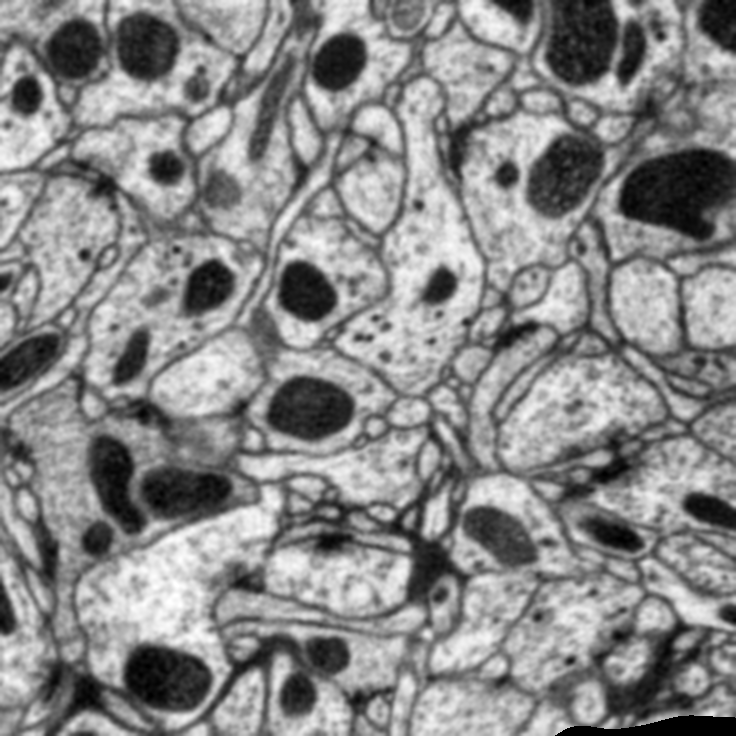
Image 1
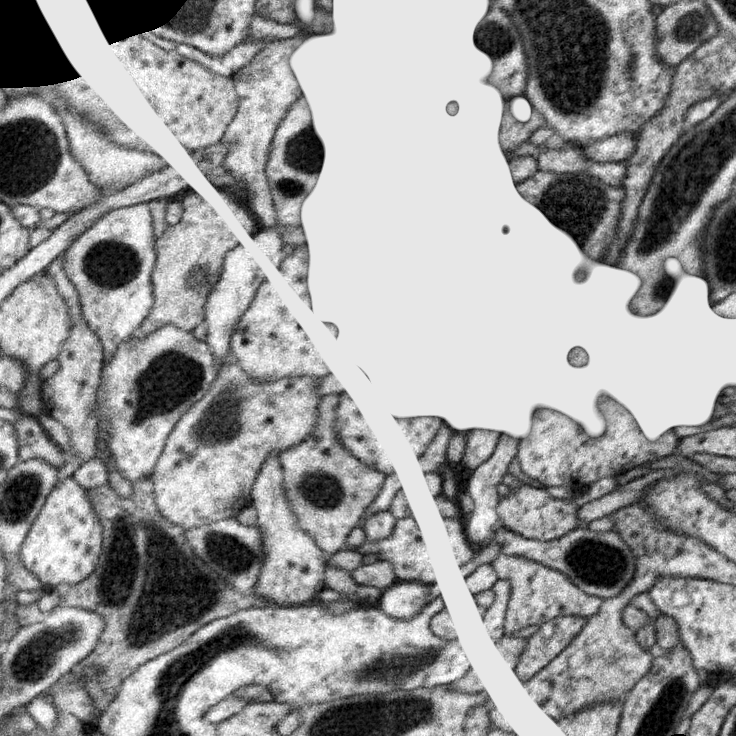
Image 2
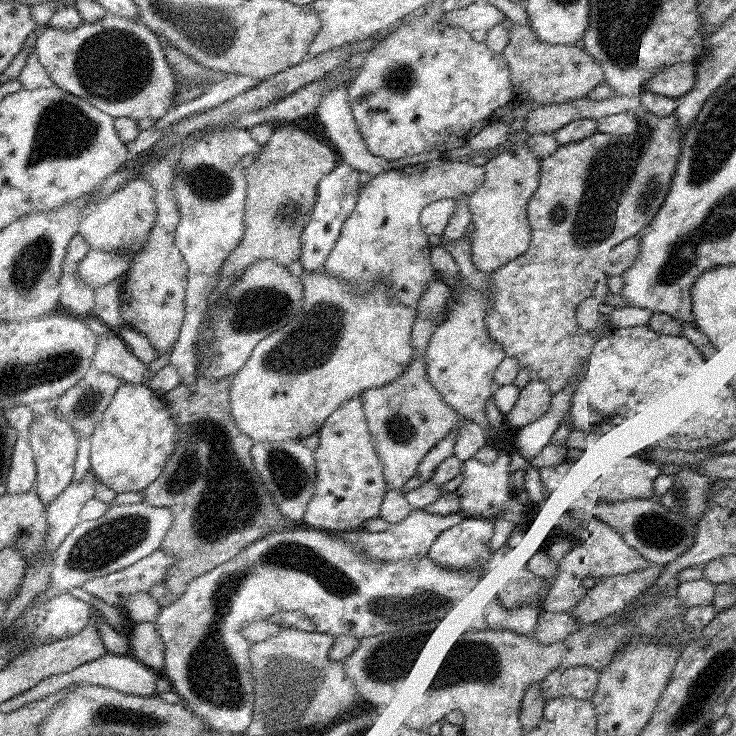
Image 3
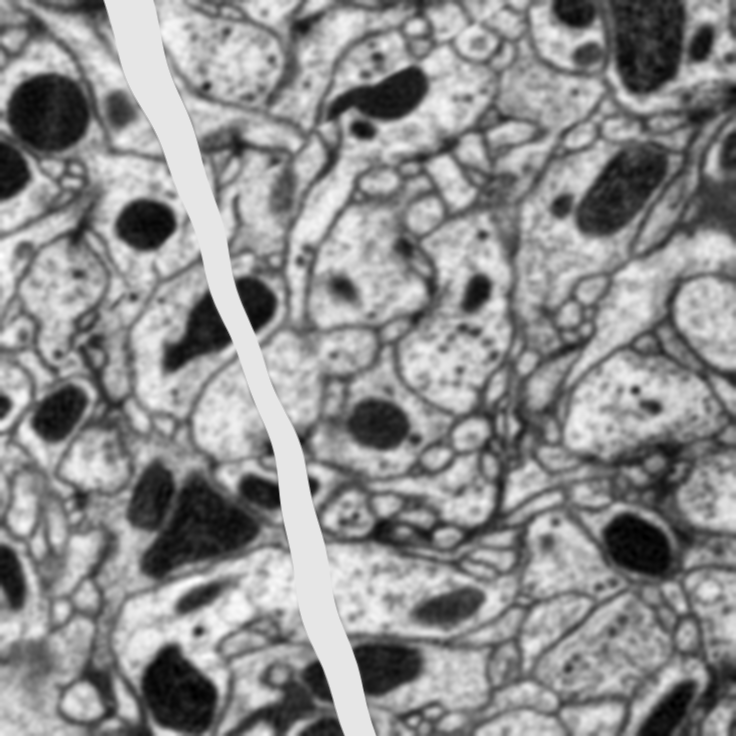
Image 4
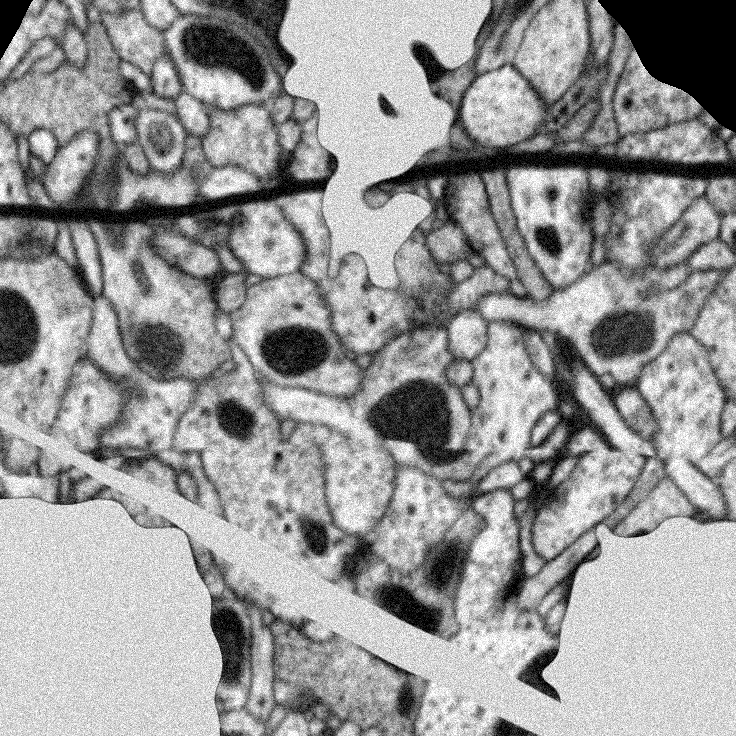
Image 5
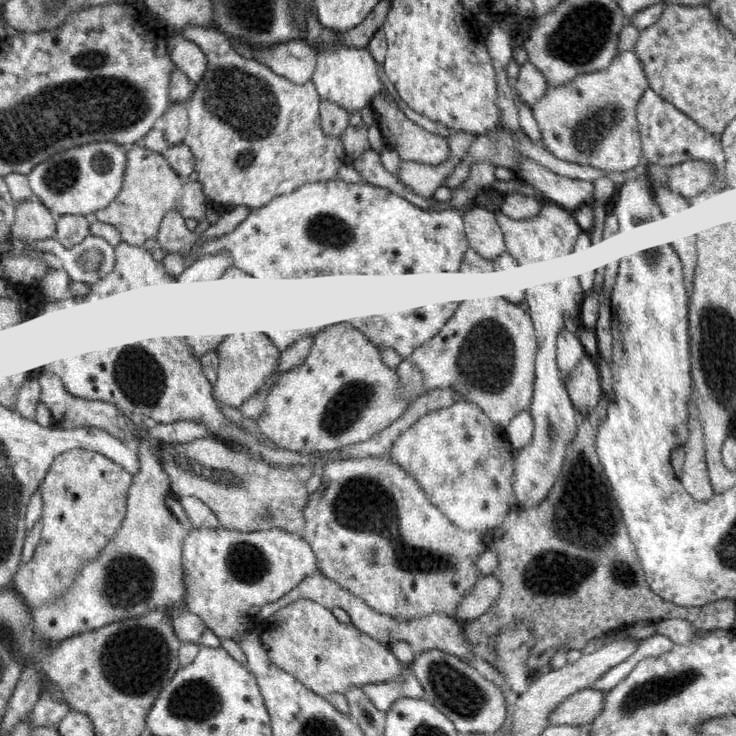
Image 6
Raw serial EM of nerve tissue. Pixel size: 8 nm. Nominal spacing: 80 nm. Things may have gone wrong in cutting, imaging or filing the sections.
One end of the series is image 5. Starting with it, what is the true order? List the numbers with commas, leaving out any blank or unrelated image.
5, 1, 6, 4, 2, 3

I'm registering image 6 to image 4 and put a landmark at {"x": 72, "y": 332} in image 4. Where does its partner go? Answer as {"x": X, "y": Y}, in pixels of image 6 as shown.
{"x": 357, "y": 643}

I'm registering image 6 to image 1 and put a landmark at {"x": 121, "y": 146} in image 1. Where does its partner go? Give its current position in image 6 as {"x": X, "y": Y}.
{"x": 228, "y": 600}

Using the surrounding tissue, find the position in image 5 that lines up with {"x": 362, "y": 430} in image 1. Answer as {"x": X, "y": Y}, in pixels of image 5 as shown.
{"x": 464, "y": 388}

